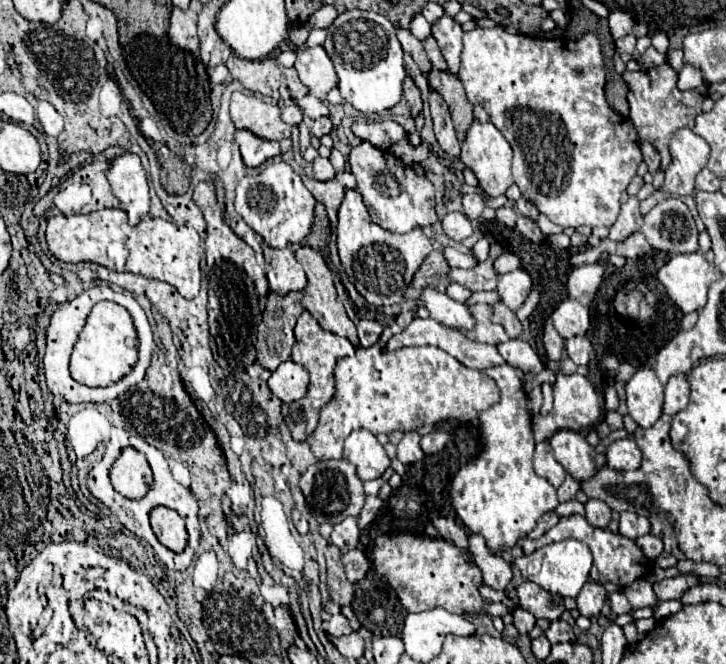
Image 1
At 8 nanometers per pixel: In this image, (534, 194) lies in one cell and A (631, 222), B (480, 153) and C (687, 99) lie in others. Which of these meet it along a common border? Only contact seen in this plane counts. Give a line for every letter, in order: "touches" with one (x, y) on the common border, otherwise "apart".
A: touches (617, 216)
B: touches (509, 145)
C: touches (635, 129)

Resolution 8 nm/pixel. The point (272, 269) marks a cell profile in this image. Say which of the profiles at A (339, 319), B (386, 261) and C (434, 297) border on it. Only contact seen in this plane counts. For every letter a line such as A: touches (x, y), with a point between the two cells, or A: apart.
A: touches (302, 268)
B: apart
C: apart

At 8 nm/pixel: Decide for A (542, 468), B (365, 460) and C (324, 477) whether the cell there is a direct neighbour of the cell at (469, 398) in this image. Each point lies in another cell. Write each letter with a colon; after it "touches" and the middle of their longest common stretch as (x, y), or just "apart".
A: apart
B: touches (351, 432)
C: touches (330, 459)

